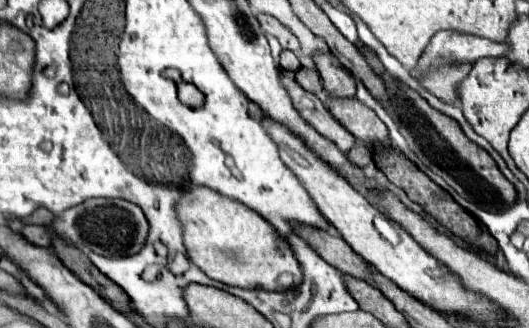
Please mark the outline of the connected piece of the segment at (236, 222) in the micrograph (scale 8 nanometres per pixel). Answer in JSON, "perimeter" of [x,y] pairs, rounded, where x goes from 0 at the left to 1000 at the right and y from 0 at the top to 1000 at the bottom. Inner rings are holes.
{"perimeter":[[[369,573],[369,604],[361,604],[361,616],[335,622],[335,659],[342,665],[350,701],[357,793],[395,848],[433,872],[497,884],[527,884],[524,854],[543,829],[569,848],[565,799],[543,744],[520,713],[516,689],[459,622],[440,616],[403,579]]]}

